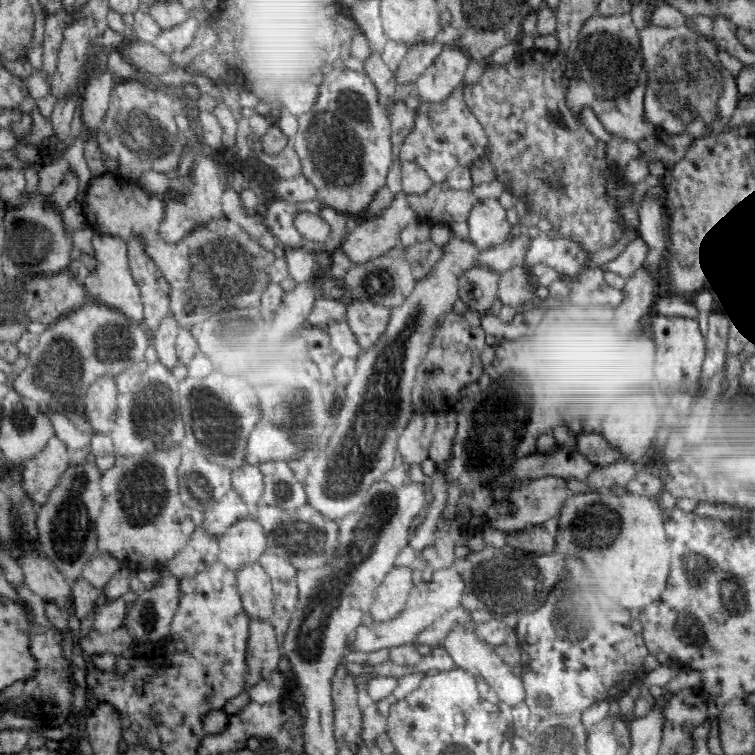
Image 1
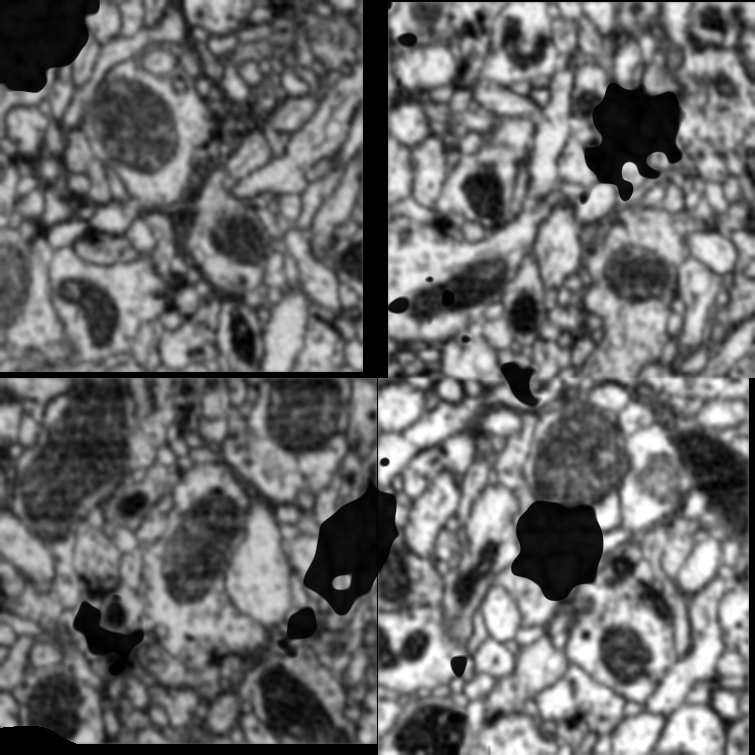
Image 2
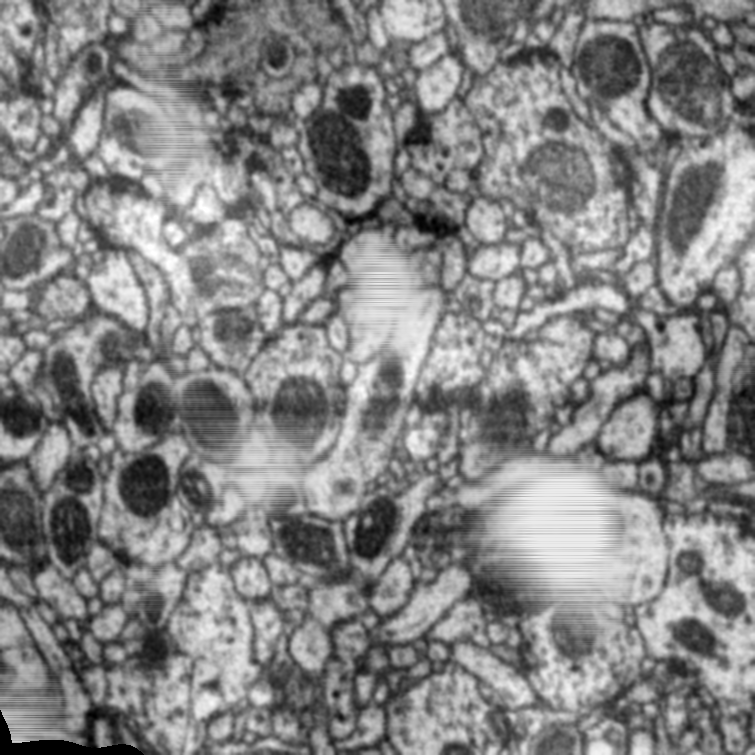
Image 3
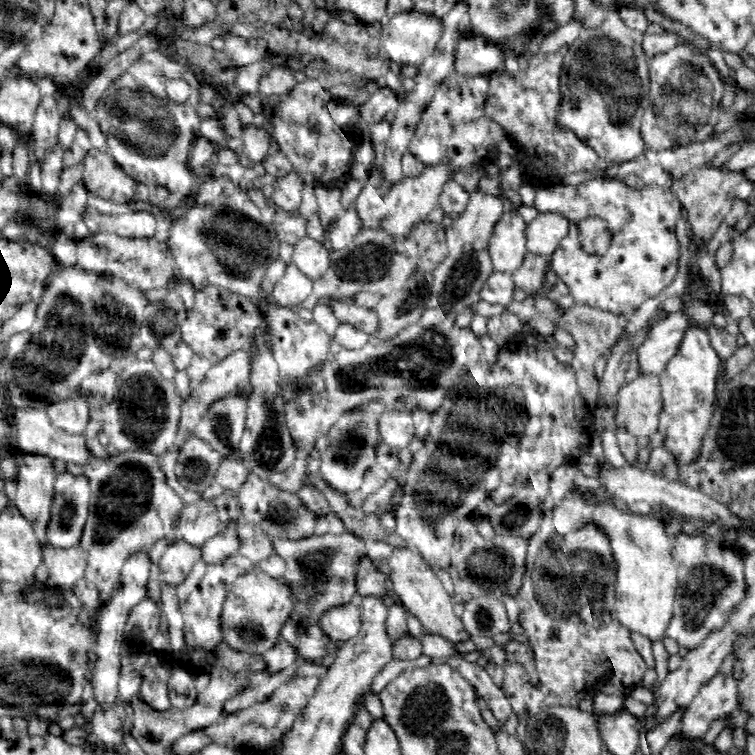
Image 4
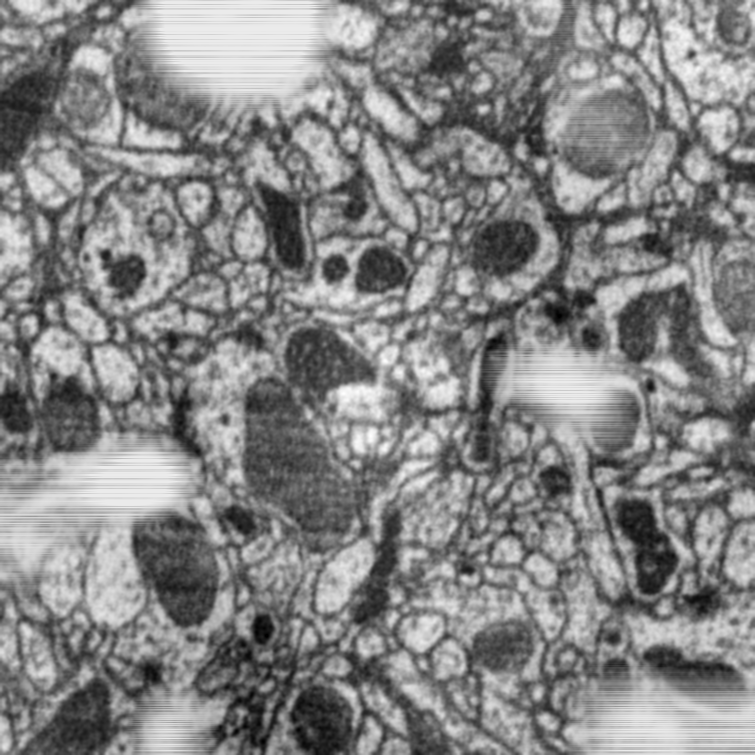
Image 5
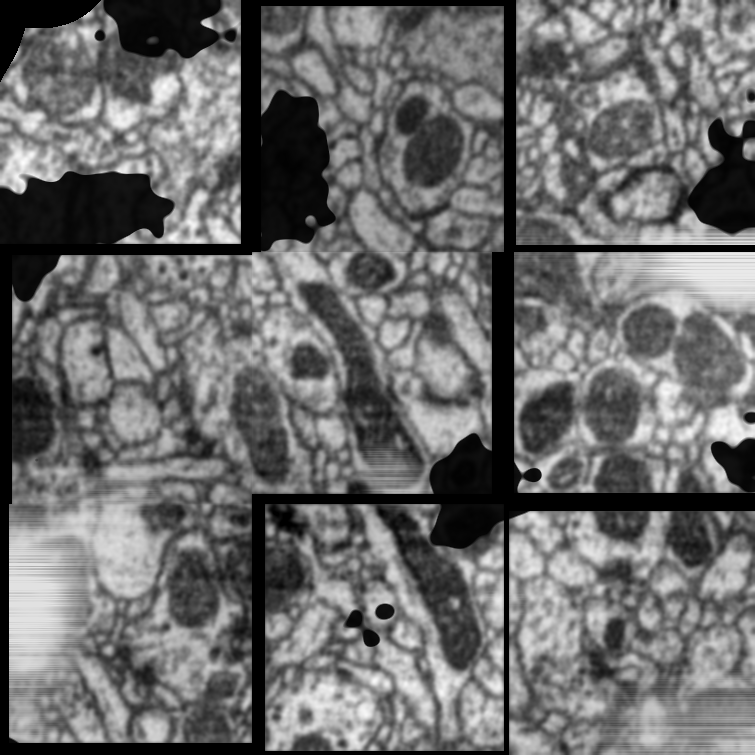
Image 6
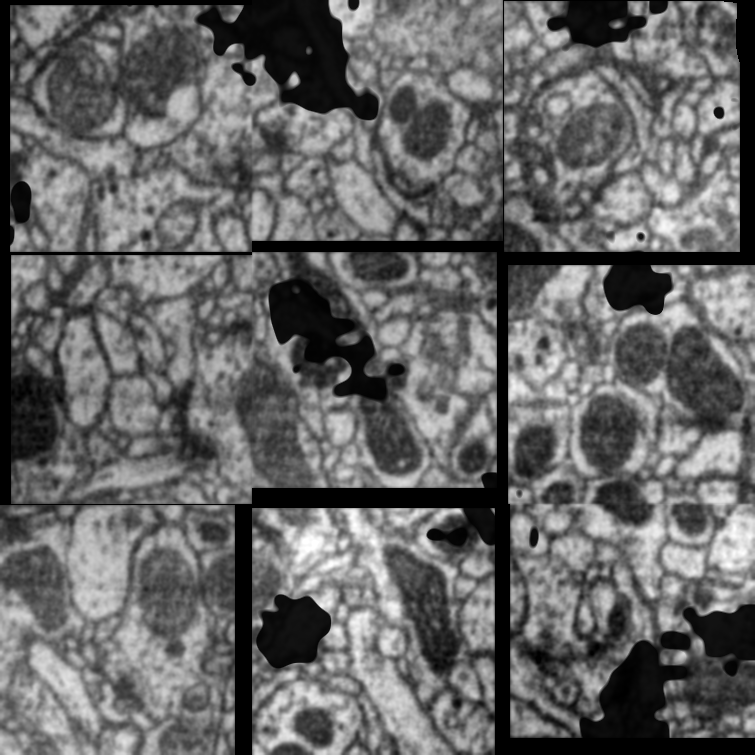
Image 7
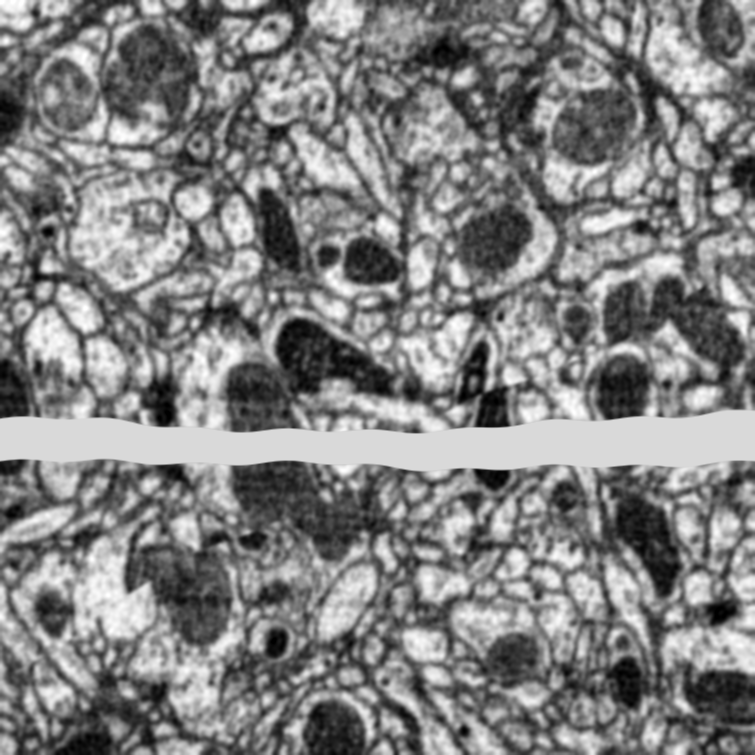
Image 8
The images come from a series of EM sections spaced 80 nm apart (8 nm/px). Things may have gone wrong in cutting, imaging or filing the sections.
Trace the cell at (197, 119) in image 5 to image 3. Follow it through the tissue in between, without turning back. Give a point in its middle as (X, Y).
(613, 68)

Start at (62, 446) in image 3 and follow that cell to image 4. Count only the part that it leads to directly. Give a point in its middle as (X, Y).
(34, 491)

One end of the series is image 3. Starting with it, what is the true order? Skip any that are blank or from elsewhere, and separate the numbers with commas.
3, 1, 6, 7, 4, 8, 5, 2

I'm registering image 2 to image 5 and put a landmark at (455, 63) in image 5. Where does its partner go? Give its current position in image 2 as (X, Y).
(284, 57)

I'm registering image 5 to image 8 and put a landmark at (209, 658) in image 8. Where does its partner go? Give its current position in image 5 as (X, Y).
(197, 644)

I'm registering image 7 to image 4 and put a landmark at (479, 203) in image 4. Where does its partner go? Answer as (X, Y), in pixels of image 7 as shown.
(280, 180)

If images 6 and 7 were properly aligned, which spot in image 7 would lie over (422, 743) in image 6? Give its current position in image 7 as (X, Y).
(401, 752)

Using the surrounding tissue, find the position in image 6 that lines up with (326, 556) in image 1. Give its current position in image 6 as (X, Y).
(440, 551)

